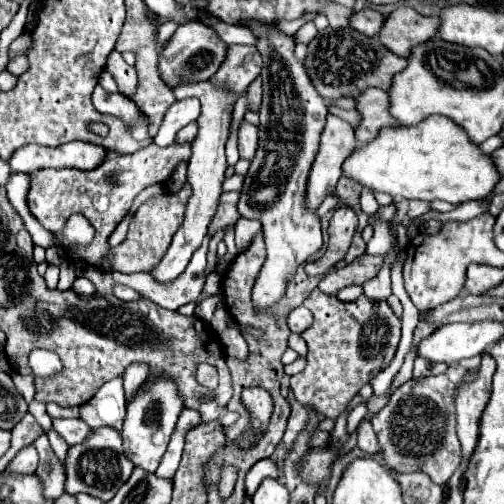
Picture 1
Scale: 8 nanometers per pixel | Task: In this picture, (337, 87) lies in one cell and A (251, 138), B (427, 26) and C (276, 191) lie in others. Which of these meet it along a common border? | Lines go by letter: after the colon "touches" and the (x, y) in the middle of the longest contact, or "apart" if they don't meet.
A: apart
B: touches (390, 50)
C: touches (312, 83)

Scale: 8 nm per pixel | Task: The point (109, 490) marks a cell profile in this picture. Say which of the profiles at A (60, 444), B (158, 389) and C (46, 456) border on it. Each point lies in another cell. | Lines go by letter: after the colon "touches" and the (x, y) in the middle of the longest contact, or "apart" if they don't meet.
A: touches (66, 454)
B: touches (123, 452)
C: touches (65, 477)

